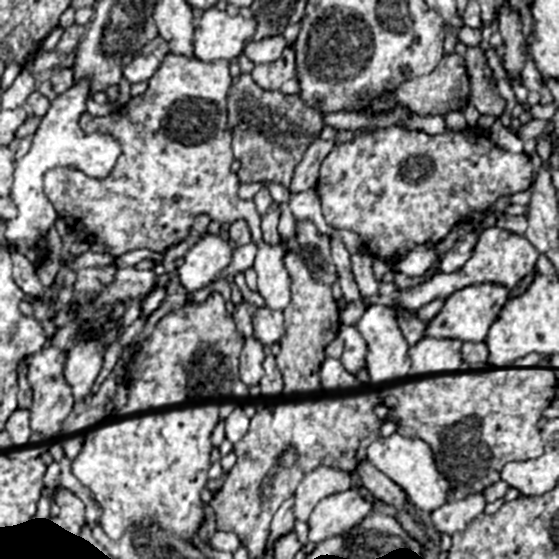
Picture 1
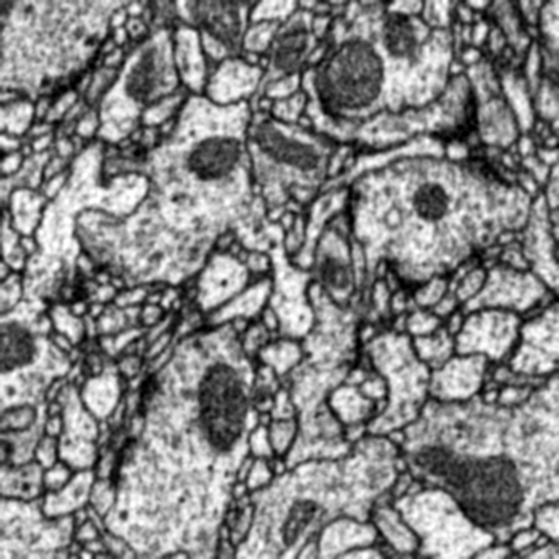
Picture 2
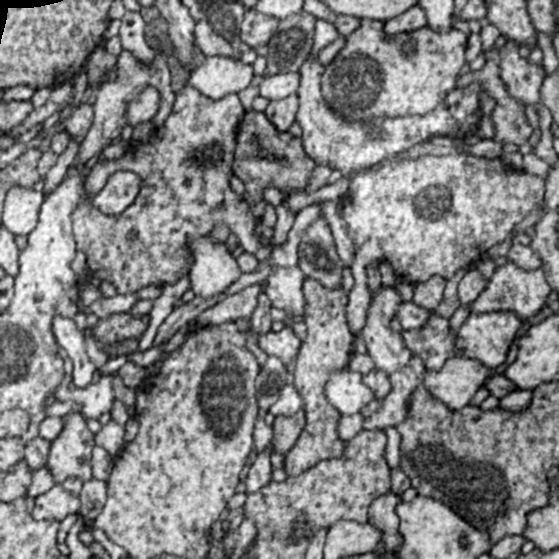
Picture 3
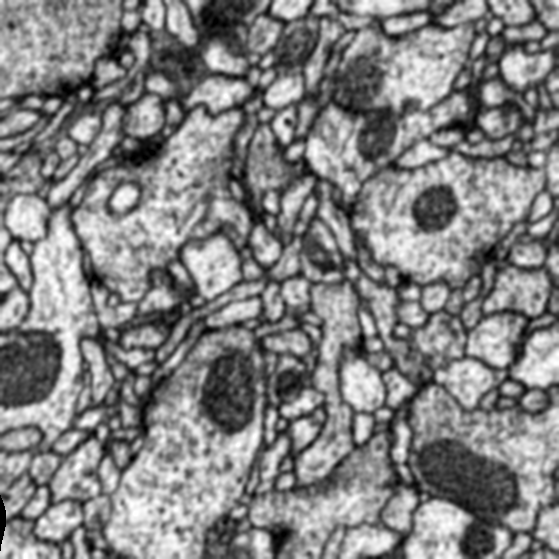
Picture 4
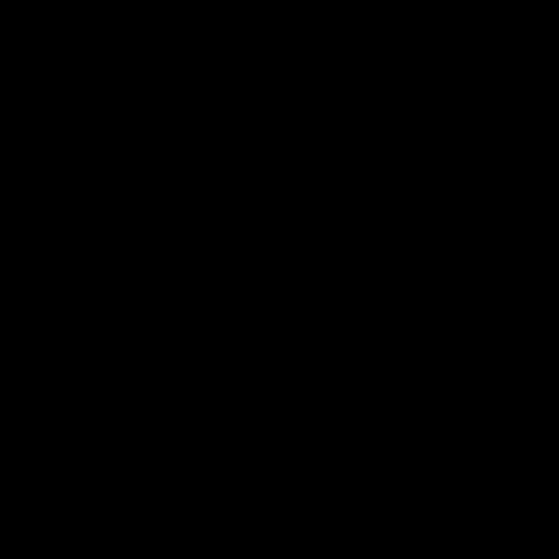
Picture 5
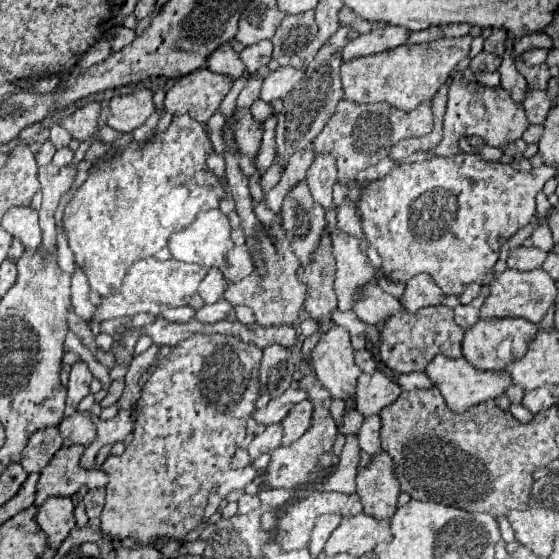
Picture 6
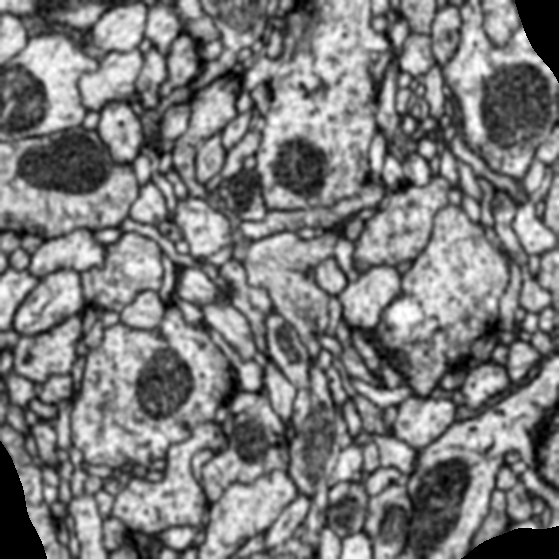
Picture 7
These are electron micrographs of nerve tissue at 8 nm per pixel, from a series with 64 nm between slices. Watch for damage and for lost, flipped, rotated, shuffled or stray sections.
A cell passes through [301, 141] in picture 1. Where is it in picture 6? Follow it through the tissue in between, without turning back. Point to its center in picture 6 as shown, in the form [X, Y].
[248, 132]

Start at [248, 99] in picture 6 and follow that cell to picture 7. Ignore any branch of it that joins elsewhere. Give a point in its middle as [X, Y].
[369, 463]

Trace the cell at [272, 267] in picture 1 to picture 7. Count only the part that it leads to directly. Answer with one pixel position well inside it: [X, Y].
[450, 292]

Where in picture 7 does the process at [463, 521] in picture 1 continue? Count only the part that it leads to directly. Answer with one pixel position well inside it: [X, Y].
[11, 37]

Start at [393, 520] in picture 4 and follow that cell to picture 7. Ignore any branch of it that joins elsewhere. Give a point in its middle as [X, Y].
[119, 127]

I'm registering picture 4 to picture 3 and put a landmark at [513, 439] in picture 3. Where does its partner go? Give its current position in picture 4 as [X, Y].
[524, 438]

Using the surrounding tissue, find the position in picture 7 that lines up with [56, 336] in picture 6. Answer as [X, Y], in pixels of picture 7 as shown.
[471, 146]

